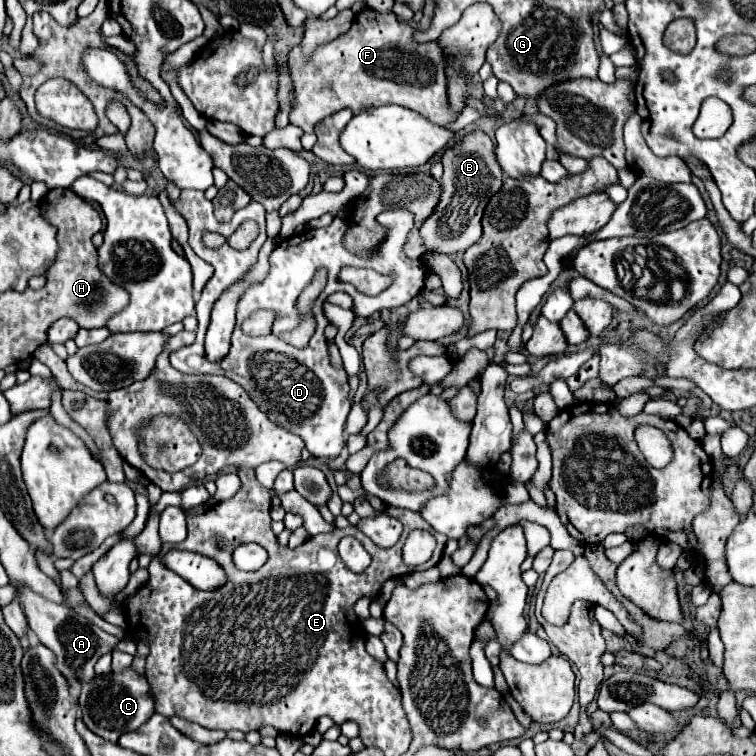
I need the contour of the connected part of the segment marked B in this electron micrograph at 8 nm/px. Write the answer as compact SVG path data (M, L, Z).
M482 130L466 134L462 142L456 142L452 148L448 148L442 154L442 164L442 198L434 214L420 228L420 236L428 250L438 254L456 254L480 240L480 218L488 200L502 188L502 170L494 156L494 144Z

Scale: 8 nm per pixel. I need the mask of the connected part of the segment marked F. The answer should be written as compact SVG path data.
M366 8L354 18L352 28L330 44L320 46L310 58L306 58L300 46L290 52L290 72L296 90L294 110L290 122L304 132L312 132L314 126L326 116L350 108L354 114L366 108L384 104L398 104L410 108L438 126L446 126L456 120L456 114L446 106L446 66L438 42L412 42L414 28L406 22L398 22L394 14L380 14Z

